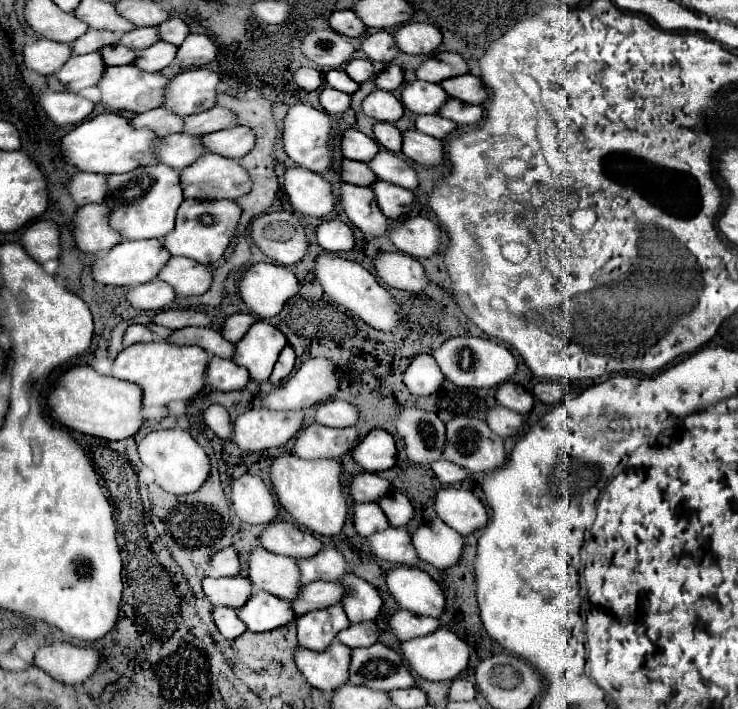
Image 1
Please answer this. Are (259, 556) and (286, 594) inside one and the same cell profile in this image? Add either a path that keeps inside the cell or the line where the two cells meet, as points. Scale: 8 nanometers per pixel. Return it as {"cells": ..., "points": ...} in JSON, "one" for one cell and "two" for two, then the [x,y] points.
{"cells":"one","points":[[271,575]]}

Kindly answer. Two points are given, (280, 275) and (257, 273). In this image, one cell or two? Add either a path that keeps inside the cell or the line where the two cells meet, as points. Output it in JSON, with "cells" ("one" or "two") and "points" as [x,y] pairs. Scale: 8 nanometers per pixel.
{"cells":"one","points":[[268,274]]}

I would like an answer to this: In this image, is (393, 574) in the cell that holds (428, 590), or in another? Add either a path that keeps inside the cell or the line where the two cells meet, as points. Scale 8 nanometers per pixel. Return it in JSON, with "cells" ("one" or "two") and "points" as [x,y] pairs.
{"cells":"one","points":[[411,579]]}

